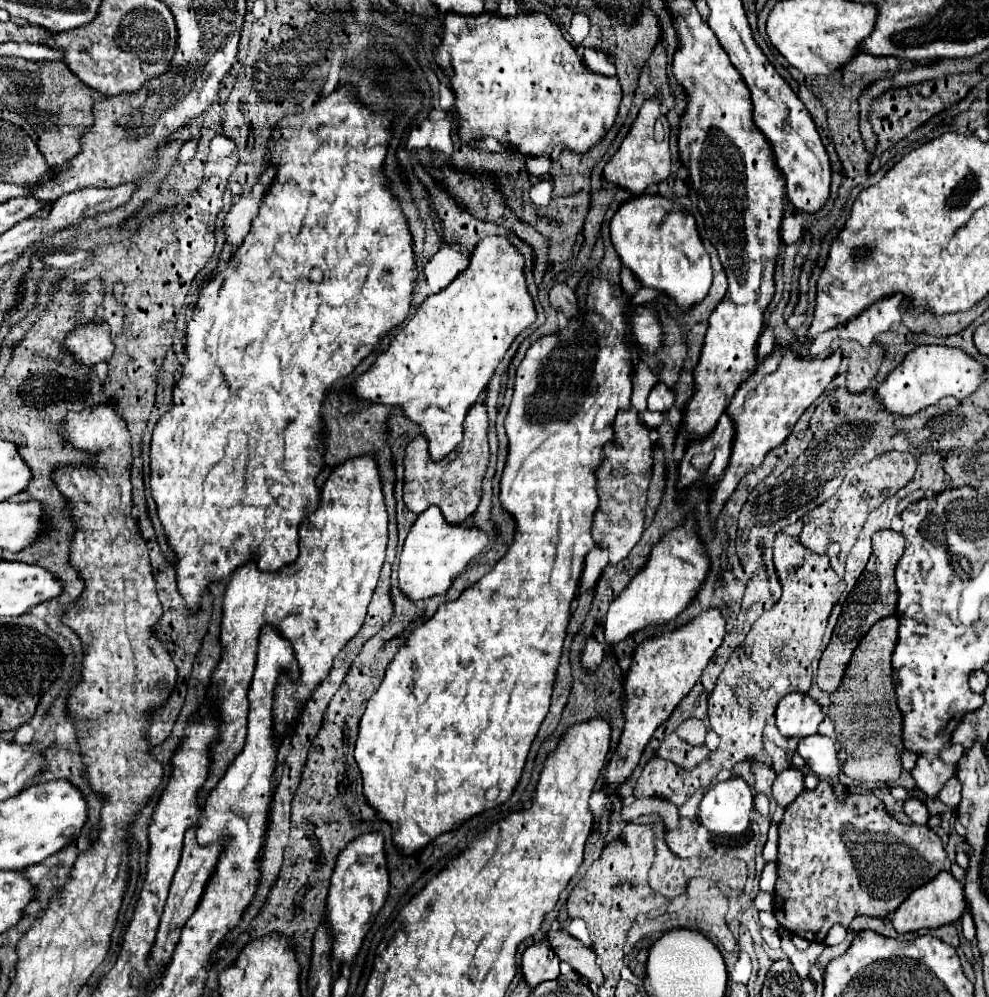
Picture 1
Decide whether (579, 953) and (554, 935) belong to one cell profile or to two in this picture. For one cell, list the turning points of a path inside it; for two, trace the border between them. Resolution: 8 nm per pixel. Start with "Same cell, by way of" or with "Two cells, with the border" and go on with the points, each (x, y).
Same cell, by way of (569, 942)

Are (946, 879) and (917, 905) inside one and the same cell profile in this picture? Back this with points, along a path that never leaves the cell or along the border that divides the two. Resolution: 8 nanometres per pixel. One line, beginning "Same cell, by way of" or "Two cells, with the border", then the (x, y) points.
Same cell, by way of (940, 907)

